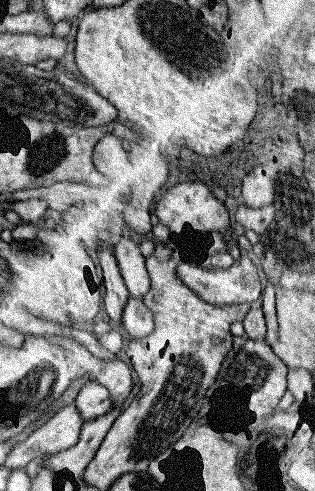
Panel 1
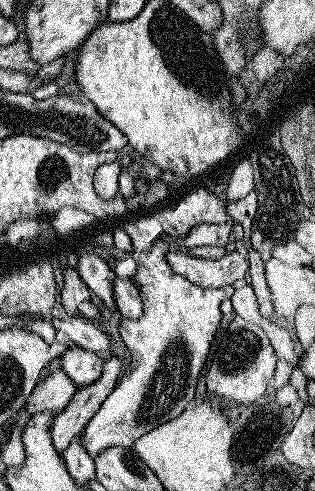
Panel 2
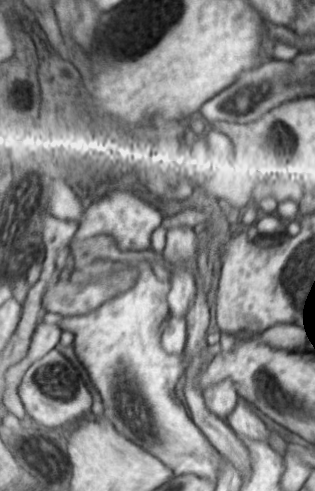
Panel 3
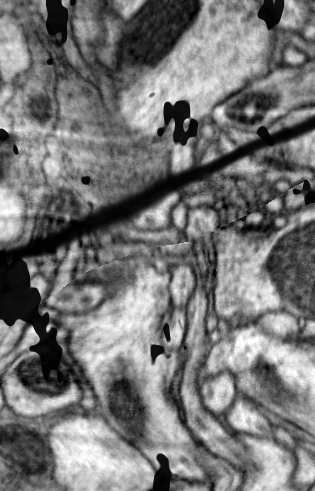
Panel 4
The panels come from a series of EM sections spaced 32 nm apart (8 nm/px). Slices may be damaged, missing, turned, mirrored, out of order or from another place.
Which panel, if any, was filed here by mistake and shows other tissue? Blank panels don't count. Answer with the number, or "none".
none

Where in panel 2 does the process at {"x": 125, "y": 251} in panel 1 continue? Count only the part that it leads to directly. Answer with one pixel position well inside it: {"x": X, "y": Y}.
{"x": 94, "y": 270}

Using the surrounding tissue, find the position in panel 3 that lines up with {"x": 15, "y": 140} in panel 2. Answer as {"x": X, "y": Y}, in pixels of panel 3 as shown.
{"x": 314, "y": 105}

